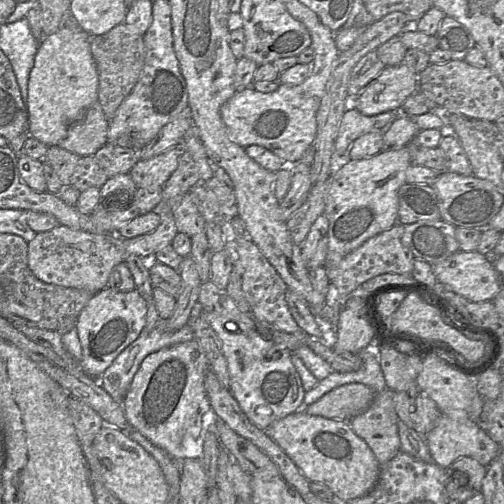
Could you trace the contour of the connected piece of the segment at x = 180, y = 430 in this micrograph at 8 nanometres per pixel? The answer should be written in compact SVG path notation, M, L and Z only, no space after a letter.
M195 341L151 353L142 361L121 402L131 428L164 450L177 462L186 459L185 447L193 447L207 430L211 405L204 387L210 363Z

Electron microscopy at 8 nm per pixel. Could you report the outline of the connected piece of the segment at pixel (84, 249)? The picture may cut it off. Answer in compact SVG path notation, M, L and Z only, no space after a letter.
M160 211L160 224L152 232L134 238L121 238L116 233L93 234L82 230L72 229L68 226L58 224L49 231L40 232L28 242L27 265L31 273L44 283L54 284L63 287L82 288L89 292L96 293L107 287L107 281L112 269L131 256L139 256L150 260L154 254L172 244L178 233L175 218L171 211Z

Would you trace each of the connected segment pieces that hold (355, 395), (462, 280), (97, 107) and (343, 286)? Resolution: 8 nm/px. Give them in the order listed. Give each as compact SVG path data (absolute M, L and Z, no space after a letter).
M350 383L326 393L315 403L303 407L309 415L350 421L363 413L375 398L375 392L361 383Z
M457 251L432 270L438 282L471 302L492 301L501 288L493 263L478 251Z
M99 102L93 104L79 121L73 123L58 147L79 156L94 156L107 142L108 120Z
M397 222L390 229L381 232L361 246L348 253L336 269L336 277L329 280L329 298L343 298L349 295L362 283L384 273L411 274L415 260L411 250L402 242L404 226Z

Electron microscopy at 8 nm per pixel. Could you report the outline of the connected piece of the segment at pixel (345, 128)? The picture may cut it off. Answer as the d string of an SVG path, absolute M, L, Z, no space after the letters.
M402 106L374 116L365 116L356 108L346 110L335 140L334 152L347 154L353 141L366 133L381 130L386 124L395 121L401 111Z

